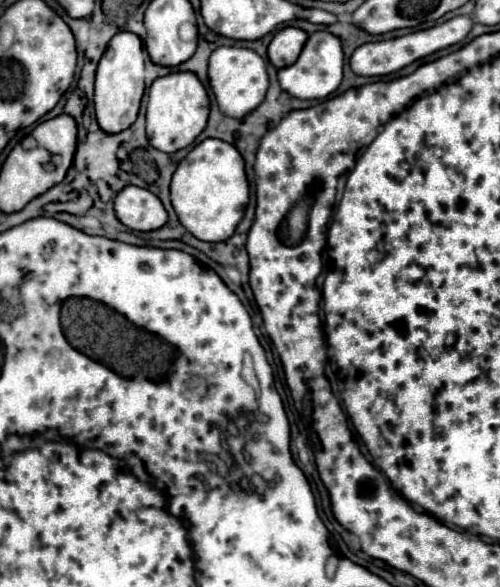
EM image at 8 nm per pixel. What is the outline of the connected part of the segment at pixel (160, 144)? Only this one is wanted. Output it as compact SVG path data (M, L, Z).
M179 71L165 77L159 77L149 87L147 95L147 137L149 143L163 151L175 153L191 145L197 135L205 129L209 117L209 97L195 73Z

